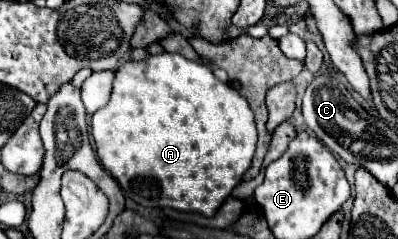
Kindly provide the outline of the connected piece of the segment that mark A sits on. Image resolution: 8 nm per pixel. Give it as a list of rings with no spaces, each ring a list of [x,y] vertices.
[[[160,53],[160,55],[150,55],[146,61],[140,63],[124,63],[118,67],[116,71],[116,79],[112,85],[112,95],[110,101],[104,109],[100,109],[94,117],[92,117],[92,135],[96,141],[96,153],[98,159],[102,163],[104,169],[108,169],[114,179],[120,183],[122,191],[126,193],[126,197],[134,199],[140,205],[148,205],[148,207],[172,207],[178,211],[194,211],[194,213],[202,213],[206,217],[212,217],[218,207],[230,197],[232,189],[242,181],[242,175],[248,171],[252,157],[254,157],[254,149],[256,149],[256,127],[254,127],[254,115],[250,111],[250,105],[246,103],[246,99],[242,99],[242,95],[238,91],[234,91],[230,85],[218,81],[212,71],[196,61],[188,61],[186,57],[178,55],[178,53]]]

